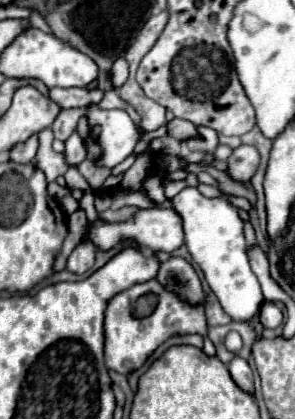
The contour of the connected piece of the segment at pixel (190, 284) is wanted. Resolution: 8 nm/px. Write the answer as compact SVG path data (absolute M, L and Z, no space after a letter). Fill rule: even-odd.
M170 258L170 260L162 262L156 280L162 282L170 292L178 294L182 300L186 300L190 304L204 302L200 278L198 278L194 266L184 258Z

